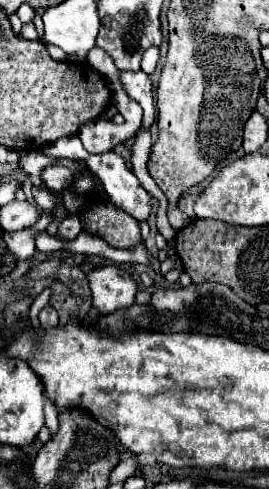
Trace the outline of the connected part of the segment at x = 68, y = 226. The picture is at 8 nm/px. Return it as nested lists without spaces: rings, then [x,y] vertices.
[[[68,216],[60,224],[60,228],[58,228],[58,236],[64,238],[64,240],[74,240],[80,232],[82,232],[82,224],[80,224],[80,218],[78,216]]]

